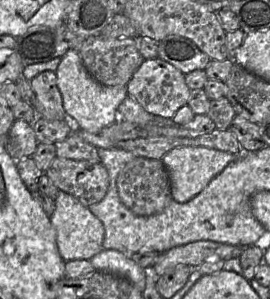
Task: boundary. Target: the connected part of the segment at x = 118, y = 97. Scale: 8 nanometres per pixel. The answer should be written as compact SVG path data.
M69 50L61 57L55 73L65 112L79 129L94 132L118 120L118 107L127 98L126 87L107 87L98 83L86 70L79 51Z

